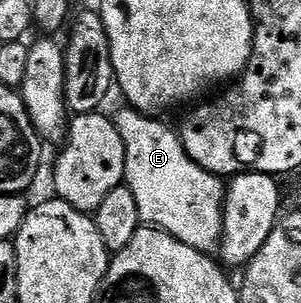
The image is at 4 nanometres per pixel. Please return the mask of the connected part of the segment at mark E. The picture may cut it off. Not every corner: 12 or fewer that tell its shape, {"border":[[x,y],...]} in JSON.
{"border":[[131,106],[114,116],[145,225],[215,253],[221,177]]}

